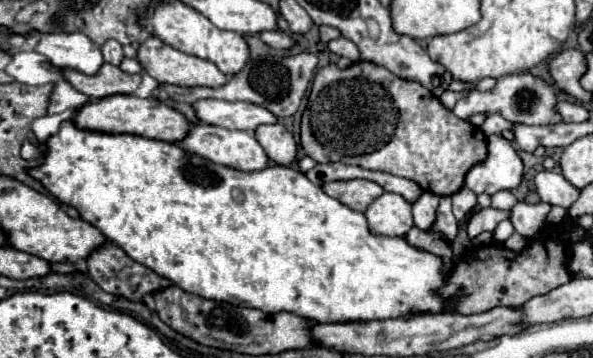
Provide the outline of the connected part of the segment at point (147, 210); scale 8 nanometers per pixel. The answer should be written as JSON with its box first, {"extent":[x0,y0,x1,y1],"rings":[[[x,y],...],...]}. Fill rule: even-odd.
{"extent":[29,120,445,322],"rings":[[[65,120],[57,134],[45,142],[45,158],[43,164],[29,168],[29,176],[39,180],[61,204],[73,206],[79,210],[79,216],[97,226],[107,240],[117,242],[135,262],[141,262],[143,266],[149,266],[155,274],[161,274],[163,278],[171,280],[175,286],[181,286],[183,290],[197,294],[201,298],[209,300],[221,300],[221,302],[237,302],[241,306],[257,308],[267,314],[275,312],[293,312],[297,316],[309,318],[313,322],[367,322],[367,320],[387,320],[387,318],[399,318],[399,316],[411,316],[411,314],[437,314],[445,310],[445,302],[437,296],[437,290],[443,286],[445,276],[441,274],[443,262],[441,258],[417,250],[407,244],[405,238],[389,238],[389,236],[373,236],[367,228],[365,214],[355,212],[341,204],[339,200],[327,196],[321,186],[309,182],[309,178],[293,168],[271,164],[263,172],[241,172],[235,168],[227,168],[215,162],[209,162],[197,154],[191,154],[177,144],[151,140],[145,136],[135,134],[105,134],[105,132],[93,132],[77,128],[73,120]],[[233,190],[239,190],[243,194],[243,200],[233,198]]]}

